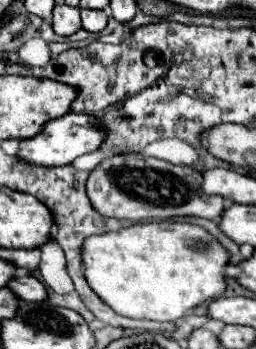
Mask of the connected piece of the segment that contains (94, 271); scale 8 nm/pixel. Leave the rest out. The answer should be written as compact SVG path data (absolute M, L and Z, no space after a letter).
M152 221L138 223L114 233L94 235L86 239L82 249L84 275L88 285L104 299L116 313L132 319L150 319L150 321L180 321L194 307L204 301L218 299L226 291L226 265L230 253L202 227L180 223L180 221Z

